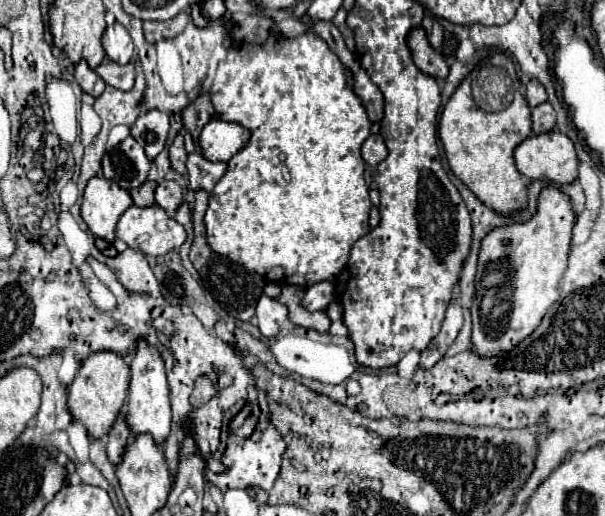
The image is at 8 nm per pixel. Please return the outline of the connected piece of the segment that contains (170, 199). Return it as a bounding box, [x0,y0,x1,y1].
[156,179,184,211]

